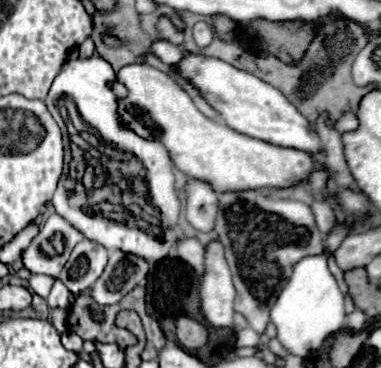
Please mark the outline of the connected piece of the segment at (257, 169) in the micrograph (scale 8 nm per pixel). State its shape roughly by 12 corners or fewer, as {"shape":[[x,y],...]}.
{"shape":[[128,65],[120,115],[216,193],[304,187],[330,197],[306,151],[204,117],[170,75]]}

